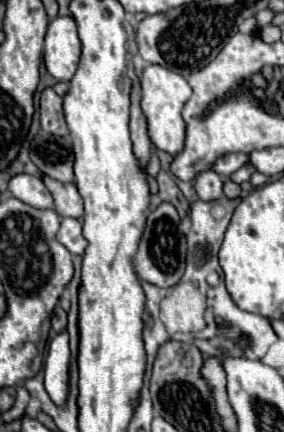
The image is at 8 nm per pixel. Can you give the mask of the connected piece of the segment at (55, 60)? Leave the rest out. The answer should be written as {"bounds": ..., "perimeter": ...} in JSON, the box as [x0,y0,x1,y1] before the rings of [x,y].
{"bounds":[44,16,80,82],"perimeter":[[[56,16],[48,24],[44,40],[44,64],[48,72],[60,80],[68,82],[80,60],[80,38],[76,22],[72,16]]]}

